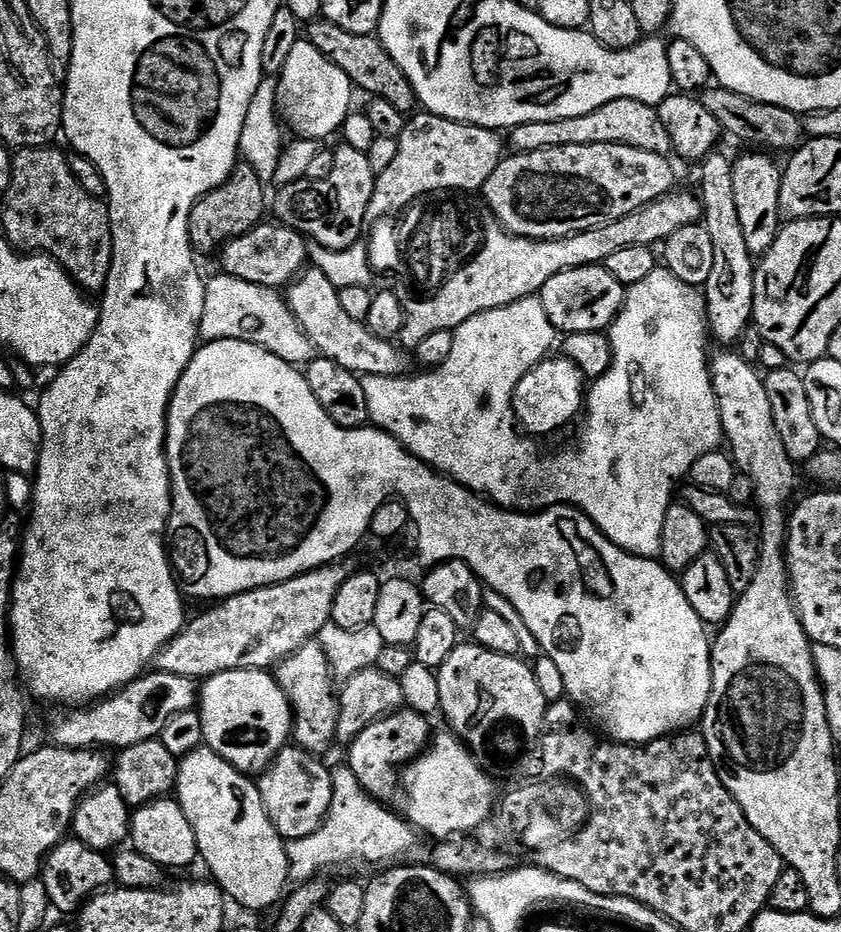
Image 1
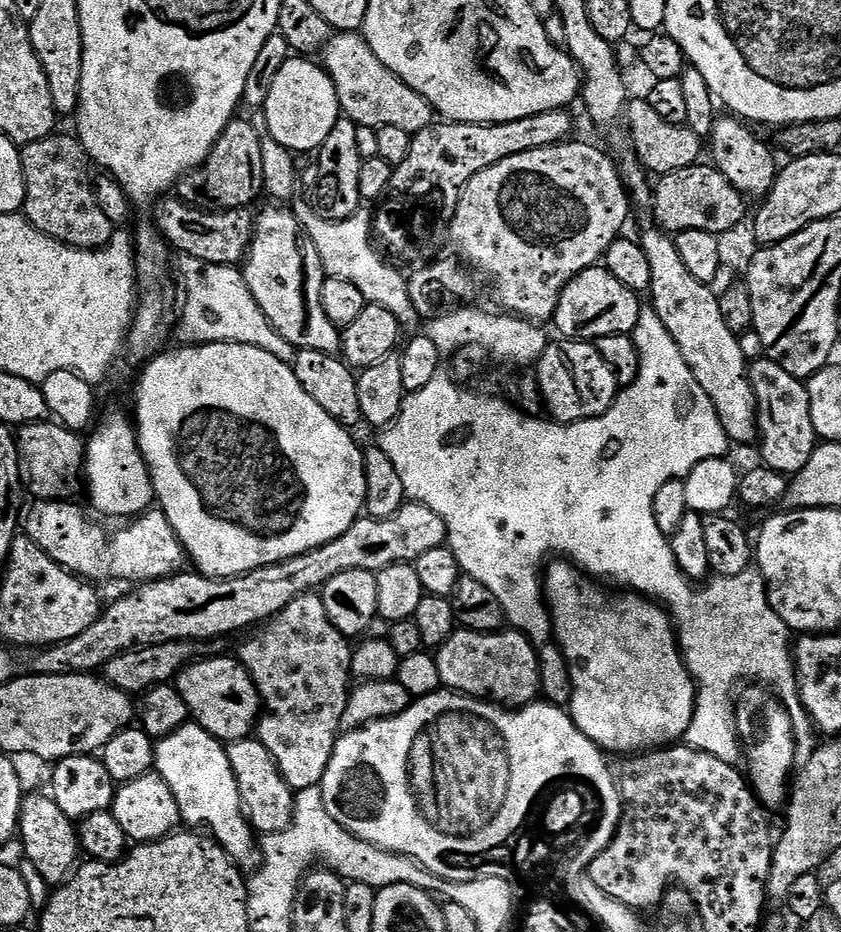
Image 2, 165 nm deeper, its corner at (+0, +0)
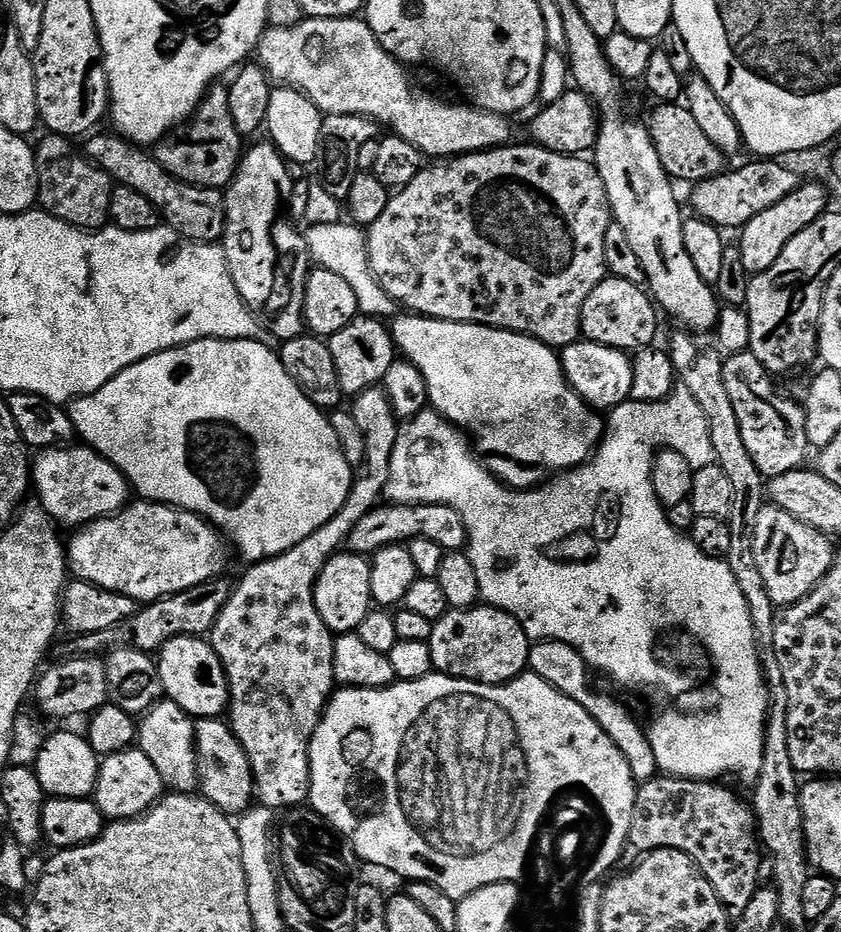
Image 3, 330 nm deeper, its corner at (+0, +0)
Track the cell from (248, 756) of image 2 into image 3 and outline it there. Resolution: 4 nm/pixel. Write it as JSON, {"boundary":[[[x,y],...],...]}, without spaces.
{"boundary":[[[200,718],[195,721],[195,725],[196,761],[200,767],[199,791],[204,799],[226,813],[229,818],[239,818],[253,807],[256,800],[256,783],[250,758],[246,758],[246,750],[232,733],[231,723],[220,718]]]}

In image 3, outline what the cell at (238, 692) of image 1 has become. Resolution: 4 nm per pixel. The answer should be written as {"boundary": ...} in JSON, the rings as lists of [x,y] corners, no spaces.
{"boundary":[[[179,636],[166,642],[158,653],[164,695],[193,718],[220,718],[229,711],[228,679],[222,662],[207,639]]]}

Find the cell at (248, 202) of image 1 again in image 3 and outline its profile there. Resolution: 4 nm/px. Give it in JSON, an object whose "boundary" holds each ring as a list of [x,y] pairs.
{"boundary":[[[217,82],[209,88],[187,123],[175,134],[165,136],[155,145],[154,155],[156,161],[183,184],[224,190],[236,177],[240,157],[245,151],[245,137],[240,135],[238,126],[234,126],[234,118],[230,115],[230,94],[223,83]]]}

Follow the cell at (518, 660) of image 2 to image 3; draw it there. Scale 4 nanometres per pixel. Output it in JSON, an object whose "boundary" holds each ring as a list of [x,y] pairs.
{"boundary":[[[491,606],[449,611],[448,615],[433,623],[427,646],[433,669],[445,676],[455,676],[457,680],[473,680],[479,684],[509,684],[516,677],[525,675],[529,667],[530,641],[526,630],[522,630],[522,626],[509,612]]]}

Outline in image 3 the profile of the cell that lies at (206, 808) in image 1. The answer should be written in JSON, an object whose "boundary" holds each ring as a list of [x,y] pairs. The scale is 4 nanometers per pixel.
{"boundary":[[[163,699],[138,720],[138,747],[154,762],[165,785],[176,794],[192,794],[198,788],[200,767],[196,761],[196,725],[193,717],[170,699]]]}

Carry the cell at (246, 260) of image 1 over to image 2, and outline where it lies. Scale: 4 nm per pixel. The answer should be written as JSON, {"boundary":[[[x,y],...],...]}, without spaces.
{"boundary":[[[164,198],[155,205],[155,227],[173,249],[180,254],[207,264],[243,265],[254,235],[254,212],[251,207],[205,210],[189,206],[179,198]]]}

